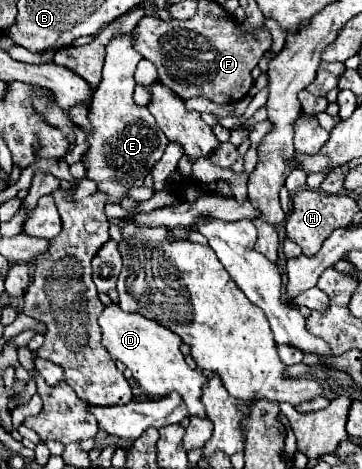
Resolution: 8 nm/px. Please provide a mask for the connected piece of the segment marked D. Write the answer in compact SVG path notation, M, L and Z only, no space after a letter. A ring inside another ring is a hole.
M118 304L106 306L98 318L98 324L102 328L104 348L110 352L110 356L114 360L120 360L122 364L126 364L126 368L132 370L134 380L146 392L158 394L158 396L178 392L184 398L184 404L188 406L192 416L206 416L200 398L202 398L202 386L208 378L202 372L192 370L186 364L184 354L180 352L182 340L178 340L178 336L174 336L174 332L170 332L168 328L162 328L162 324L158 324L146 316L122 312L122 308Z

